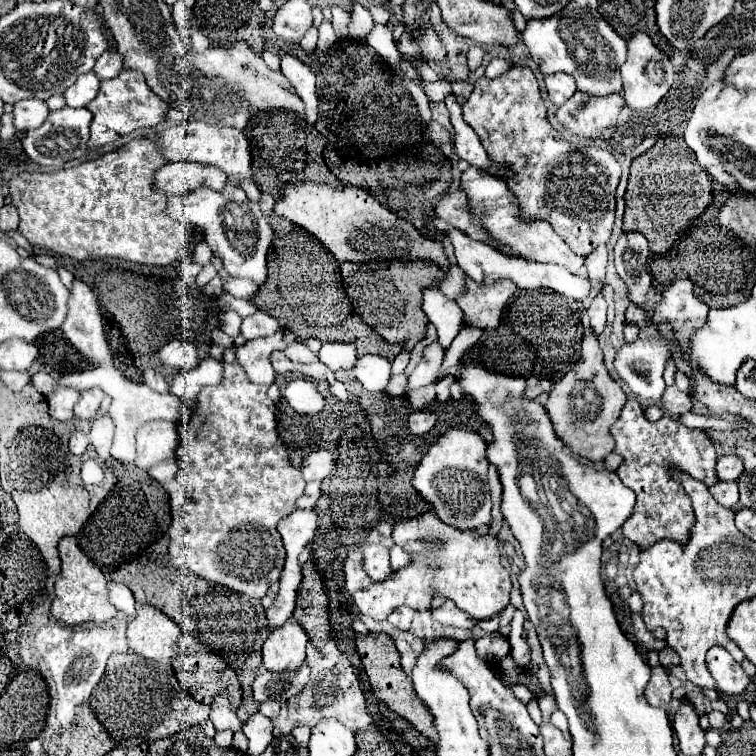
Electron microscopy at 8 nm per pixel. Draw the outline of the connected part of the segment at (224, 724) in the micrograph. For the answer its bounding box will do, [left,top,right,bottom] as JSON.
[207,696,242,732]

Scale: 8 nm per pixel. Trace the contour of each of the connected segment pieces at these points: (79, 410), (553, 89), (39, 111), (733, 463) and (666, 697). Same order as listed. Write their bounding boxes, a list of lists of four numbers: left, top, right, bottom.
[[74,388,104,420],[544,74,576,106],[14,100,48,132],[716,456,744,482],[644,666,672,712]]

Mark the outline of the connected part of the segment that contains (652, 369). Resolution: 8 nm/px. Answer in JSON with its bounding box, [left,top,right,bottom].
[614,336,672,400]

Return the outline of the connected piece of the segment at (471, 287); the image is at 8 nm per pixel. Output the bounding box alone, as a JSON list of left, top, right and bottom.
[458,278,516,328]

